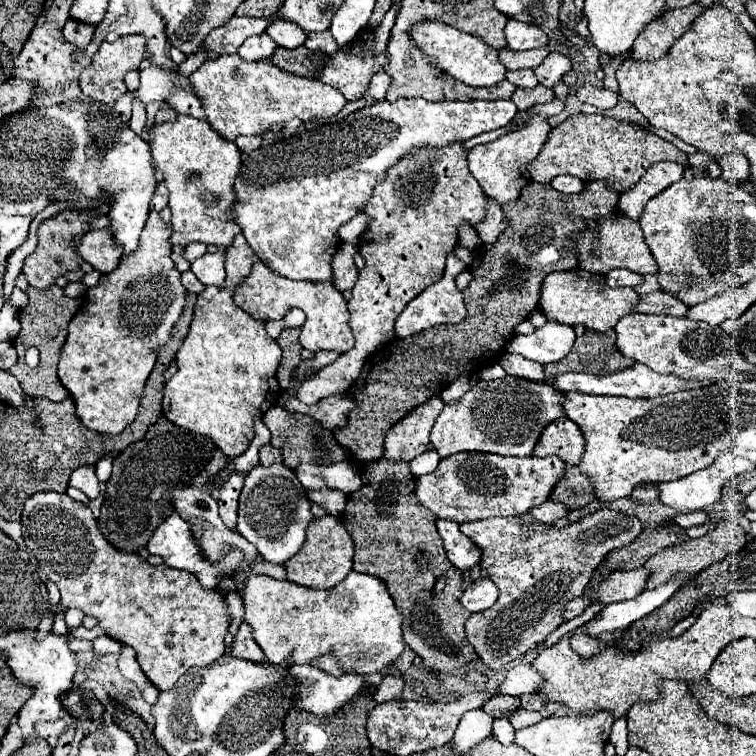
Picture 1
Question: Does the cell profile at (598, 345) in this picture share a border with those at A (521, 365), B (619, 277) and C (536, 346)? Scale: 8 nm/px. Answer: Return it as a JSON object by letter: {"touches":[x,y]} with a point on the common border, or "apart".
{"A":{"touches":[544,374]},"B":"apart","C":{"touches":[564,356]}}

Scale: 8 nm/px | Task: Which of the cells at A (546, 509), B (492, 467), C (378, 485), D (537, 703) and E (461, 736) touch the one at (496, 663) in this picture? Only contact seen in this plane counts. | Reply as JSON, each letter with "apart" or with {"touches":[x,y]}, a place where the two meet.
{"A":{"touches":[543,524]},"B":{"touches":[493,517]},"C":{"touches":[467,639]},"D":"apart","E":"apart"}

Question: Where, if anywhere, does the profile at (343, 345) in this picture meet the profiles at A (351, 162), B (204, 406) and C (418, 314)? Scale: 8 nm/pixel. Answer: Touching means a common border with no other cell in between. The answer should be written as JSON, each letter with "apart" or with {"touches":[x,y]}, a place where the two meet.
{"A":{"touches":[289,277]},"B":{"touches":[240,307]},"C":"apart"}

